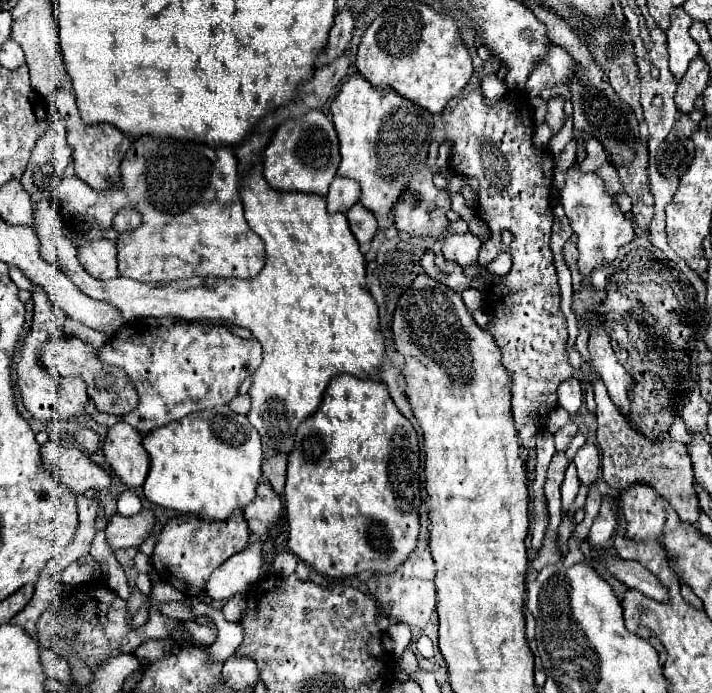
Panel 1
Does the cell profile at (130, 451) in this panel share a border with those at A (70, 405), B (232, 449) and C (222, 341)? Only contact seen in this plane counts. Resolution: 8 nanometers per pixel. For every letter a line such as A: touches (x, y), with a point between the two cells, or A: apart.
A: apart
B: touches (148, 458)
C: touches (128, 424)

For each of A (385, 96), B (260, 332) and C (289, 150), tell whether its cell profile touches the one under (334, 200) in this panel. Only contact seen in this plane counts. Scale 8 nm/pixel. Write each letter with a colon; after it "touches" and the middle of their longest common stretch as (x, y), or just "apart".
A: touches (355, 181)
B: touches (328, 209)
C: touches (329, 185)

